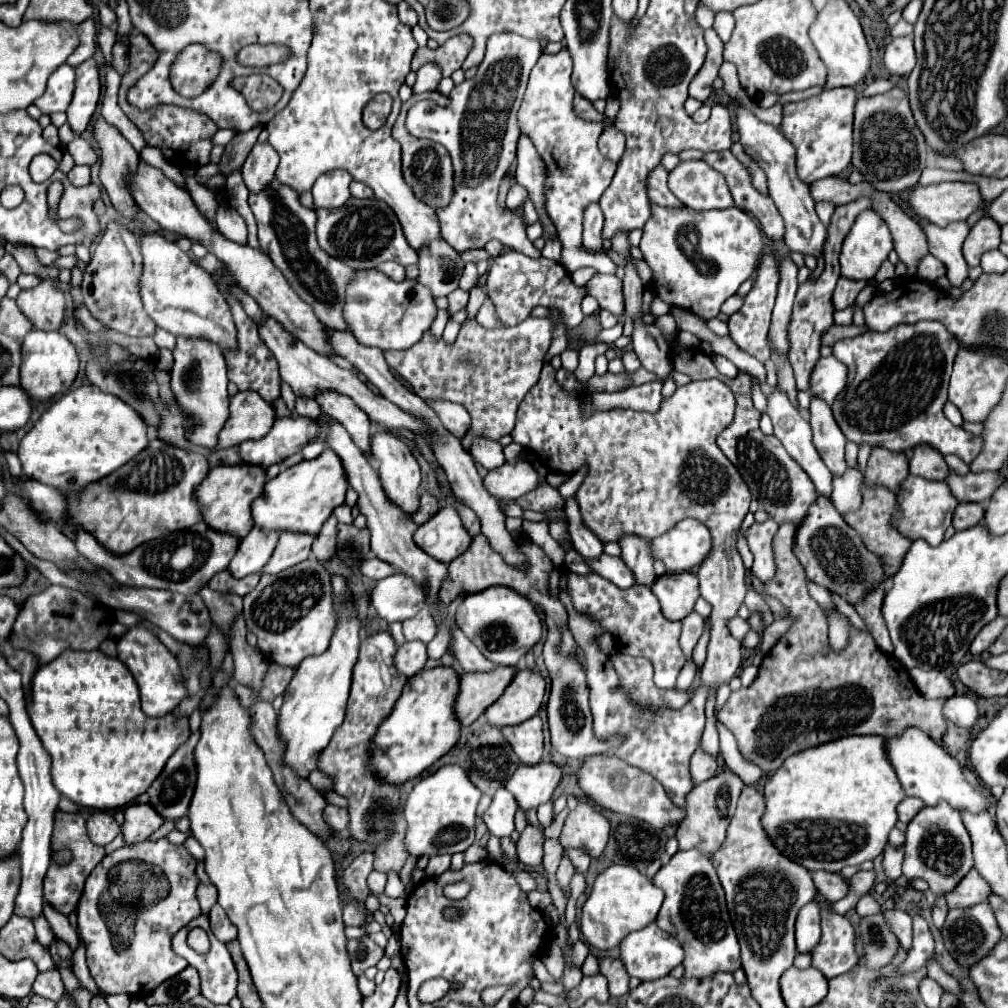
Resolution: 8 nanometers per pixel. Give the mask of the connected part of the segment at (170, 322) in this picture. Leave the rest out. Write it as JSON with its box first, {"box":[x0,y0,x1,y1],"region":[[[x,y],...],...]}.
{"box":[139,232,237,352],"region":[[[141,232],[139,246],[143,254],[143,276],[139,288],[143,306],[151,320],[173,336],[209,338],[221,348],[221,352],[237,350],[237,334],[233,326],[233,316],[229,314],[229,304],[211,280],[211,274],[191,262],[189,256],[179,250],[173,240],[159,234]]]}

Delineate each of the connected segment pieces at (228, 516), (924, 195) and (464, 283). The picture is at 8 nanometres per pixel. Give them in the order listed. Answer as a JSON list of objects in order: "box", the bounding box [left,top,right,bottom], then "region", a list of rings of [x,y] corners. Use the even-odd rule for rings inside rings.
[{"box":[197,466,267,538],"region":[[[217,466],[211,470],[209,476],[197,486],[197,506],[201,508],[203,520],[221,532],[231,532],[239,538],[249,534],[253,528],[253,514],[251,514],[251,504],[255,498],[261,496],[261,490],[265,488],[267,474],[259,466]]]},{"box":[909,182,985,226],"region":[[[939,182],[915,186],[909,196],[909,208],[921,222],[947,226],[949,222],[967,220],[971,212],[985,206],[979,188],[969,182]]]},{"box":[459,264,479,292],"region":[[[465,264],[465,272],[463,272],[461,280],[459,280],[459,288],[469,292],[477,284],[477,280],[479,280],[479,274],[477,274],[475,264]]]}]

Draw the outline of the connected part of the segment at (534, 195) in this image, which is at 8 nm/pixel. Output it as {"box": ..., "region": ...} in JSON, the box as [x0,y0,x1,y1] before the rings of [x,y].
{"box":[515,134,555,238],"region":[[[523,134],[517,142],[517,170],[515,170],[515,180],[527,188],[529,198],[533,200],[539,220],[545,228],[543,238],[551,238],[555,234],[555,228],[543,208],[545,196],[543,196],[543,184],[545,184],[545,162],[537,154],[533,142],[529,142],[527,134]]]}

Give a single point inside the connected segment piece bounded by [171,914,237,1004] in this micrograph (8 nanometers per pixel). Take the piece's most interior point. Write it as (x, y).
(218, 976)

